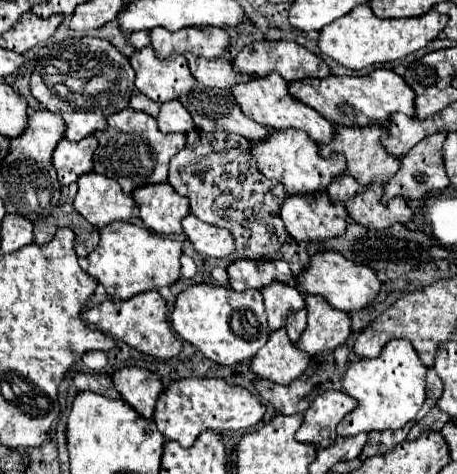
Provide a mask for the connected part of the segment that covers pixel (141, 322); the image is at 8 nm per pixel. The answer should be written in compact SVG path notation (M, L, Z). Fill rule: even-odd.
M158 291L138 293L126 301L102 301L102 303L90 305L82 311L82 319L104 333L110 333L116 341L124 341L132 349L160 357L160 359L176 357L182 351L182 343L172 331L166 317L166 301L162 299Z

